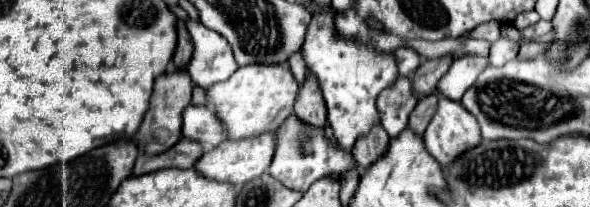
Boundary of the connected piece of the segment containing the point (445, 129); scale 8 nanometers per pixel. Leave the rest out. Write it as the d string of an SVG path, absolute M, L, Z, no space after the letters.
M440 98L436 114L424 132L426 150L444 166L448 160L454 160L462 148L472 148L480 142L478 120L474 120L460 102Z

